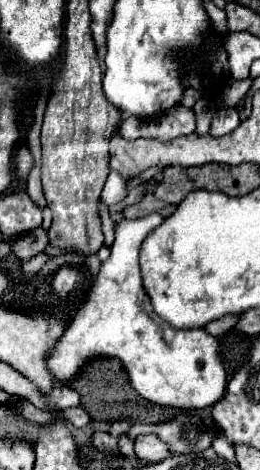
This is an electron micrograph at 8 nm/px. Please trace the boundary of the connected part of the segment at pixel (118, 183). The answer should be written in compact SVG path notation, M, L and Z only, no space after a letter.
M110 171L110 177L108 177L108 181L104 185L104 191L102 191L102 203L110 207L110 205L116 205L116 203L124 201L124 197L128 195L126 185L128 185L126 177Z

